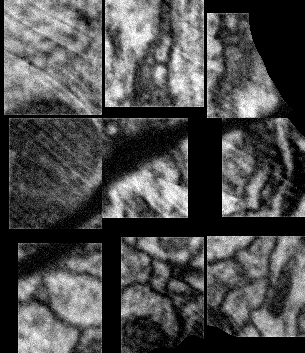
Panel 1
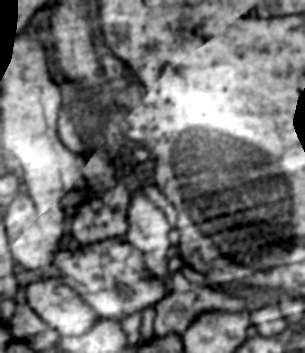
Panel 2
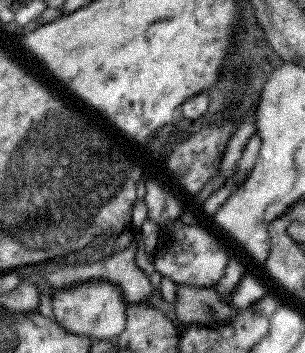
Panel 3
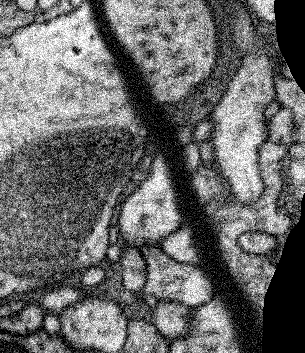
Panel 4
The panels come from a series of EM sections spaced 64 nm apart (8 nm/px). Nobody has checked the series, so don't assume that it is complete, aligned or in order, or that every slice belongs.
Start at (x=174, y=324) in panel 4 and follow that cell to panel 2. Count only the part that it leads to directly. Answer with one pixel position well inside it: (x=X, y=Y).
(x=104, y=340)

